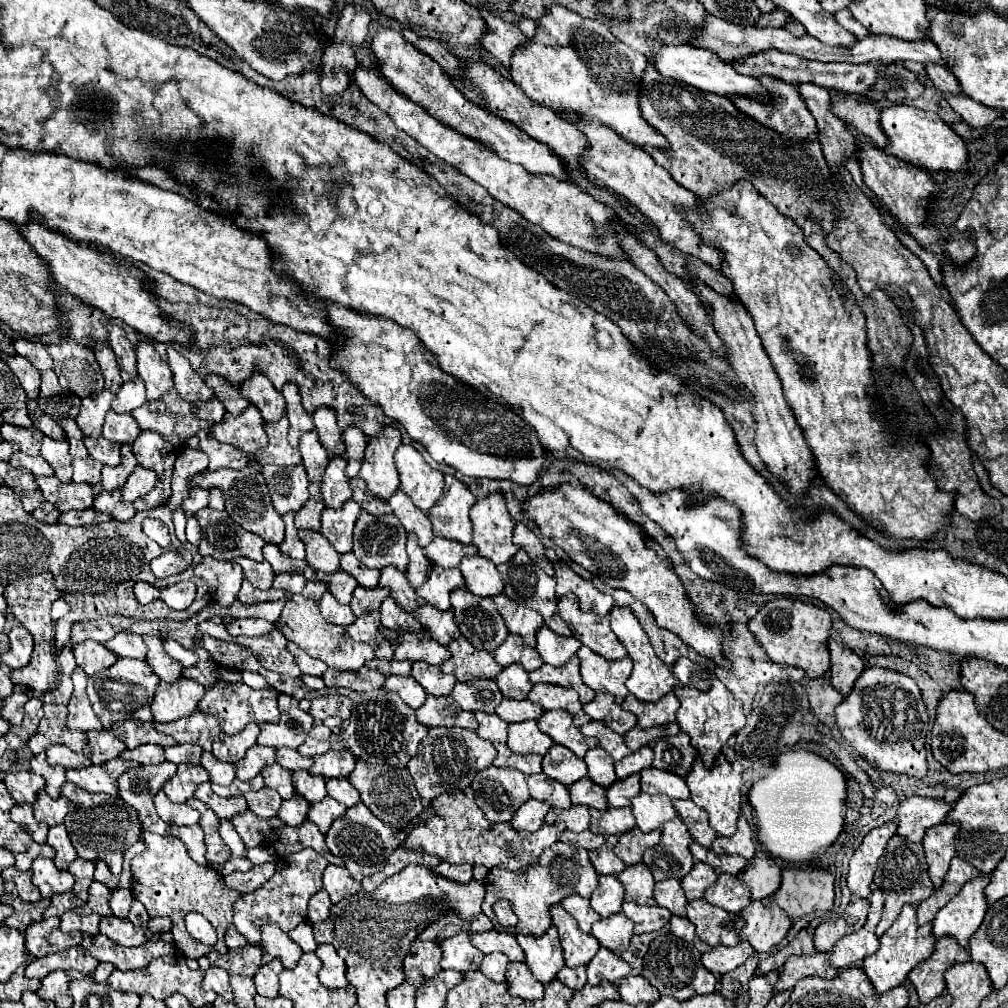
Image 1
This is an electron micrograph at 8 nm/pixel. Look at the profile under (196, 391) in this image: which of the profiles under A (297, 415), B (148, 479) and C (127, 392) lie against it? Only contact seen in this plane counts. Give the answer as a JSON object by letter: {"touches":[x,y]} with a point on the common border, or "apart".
{"A":"apart","B":"apart","C":"apart"}

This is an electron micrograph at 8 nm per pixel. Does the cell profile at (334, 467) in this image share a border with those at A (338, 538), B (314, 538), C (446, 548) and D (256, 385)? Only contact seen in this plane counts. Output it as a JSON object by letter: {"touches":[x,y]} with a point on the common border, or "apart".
{"A":{"touches":[340,507]},"B":"apart","C":"apart","D":"apart"}

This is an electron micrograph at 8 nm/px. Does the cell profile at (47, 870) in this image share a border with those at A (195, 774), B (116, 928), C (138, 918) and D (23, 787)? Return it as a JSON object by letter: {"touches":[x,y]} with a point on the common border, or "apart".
{"A":"apart","B":"apart","C":"apart","D":"apart"}

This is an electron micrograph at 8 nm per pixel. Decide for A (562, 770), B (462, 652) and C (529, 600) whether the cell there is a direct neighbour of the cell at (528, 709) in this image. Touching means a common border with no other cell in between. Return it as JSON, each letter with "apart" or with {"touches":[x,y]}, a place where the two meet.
{"A":"apart","B":"apart","C":"apart"}

